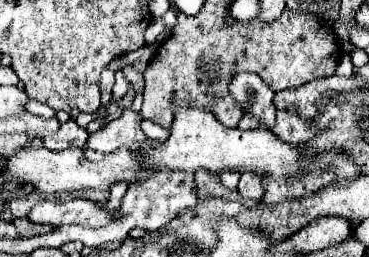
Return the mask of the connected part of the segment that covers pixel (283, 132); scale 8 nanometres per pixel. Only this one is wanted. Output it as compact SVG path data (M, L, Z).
M278 112L274 126L270 126L268 130L274 132L274 136L278 136L282 142L290 142L290 144L302 144L312 136L316 136L316 128L312 126L312 120L302 120L290 112Z

